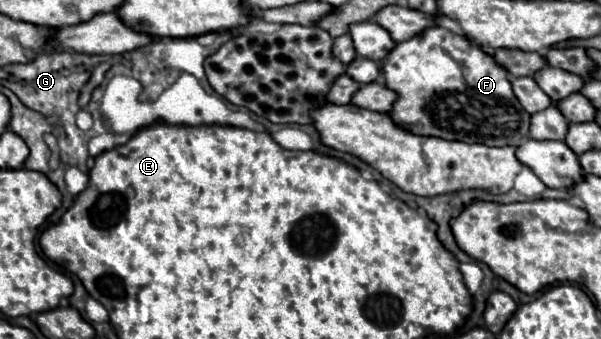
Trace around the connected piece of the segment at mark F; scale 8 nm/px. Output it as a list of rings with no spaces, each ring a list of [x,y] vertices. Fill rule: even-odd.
[[[442,26],[426,28],[412,40],[396,44],[388,58],[380,62],[380,70],[384,74],[386,86],[398,94],[398,100],[390,116],[396,124],[410,130],[412,134],[438,136],[444,140],[460,142],[478,142],[486,146],[520,146],[530,136],[530,114],[524,110],[524,106],[520,106],[518,98],[512,94],[512,84],[504,66],[500,66],[480,46],[472,46],[468,38],[454,34]]]

